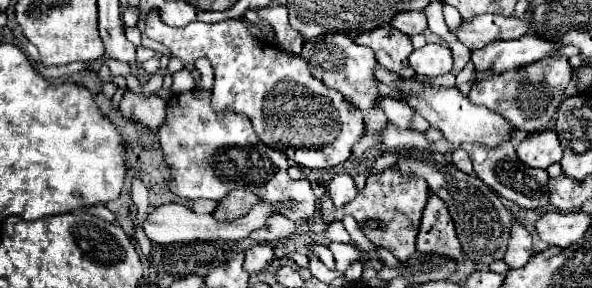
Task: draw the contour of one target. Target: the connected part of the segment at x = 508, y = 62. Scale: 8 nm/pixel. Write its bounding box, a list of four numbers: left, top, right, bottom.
[471,34,561,74]

